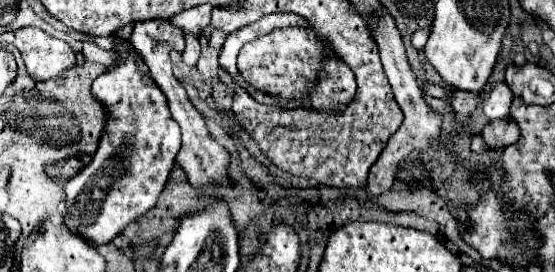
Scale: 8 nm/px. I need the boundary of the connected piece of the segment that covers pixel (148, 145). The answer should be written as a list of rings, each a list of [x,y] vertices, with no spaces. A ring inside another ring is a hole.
[[[112,34],[112,38],[118,62],[112,70],[100,74],[92,84],[92,94],[106,112],[106,130],[102,132],[102,140],[92,156],[92,162],[66,182],[66,198],[70,208],[66,214],[66,224],[72,232],[78,232],[82,238],[88,238],[96,244],[110,242],[126,228],[128,222],[140,218],[156,204],[174,166],[174,156],[180,150],[180,128],[170,116],[164,92],[152,80],[142,58],[130,50],[130,42],[118,34]]]

